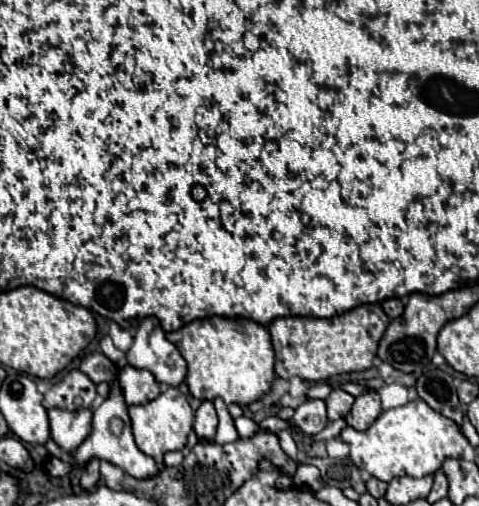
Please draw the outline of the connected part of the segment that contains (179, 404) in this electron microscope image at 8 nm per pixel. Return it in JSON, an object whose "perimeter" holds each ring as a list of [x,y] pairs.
{"perimeter":[[[169,388],[159,394],[159,398],[143,404],[143,406],[127,406],[131,428],[135,442],[141,452],[155,458],[157,462],[163,460],[163,454],[169,450],[183,450],[187,444],[187,436],[193,426],[193,410],[185,396],[177,388]]]}

